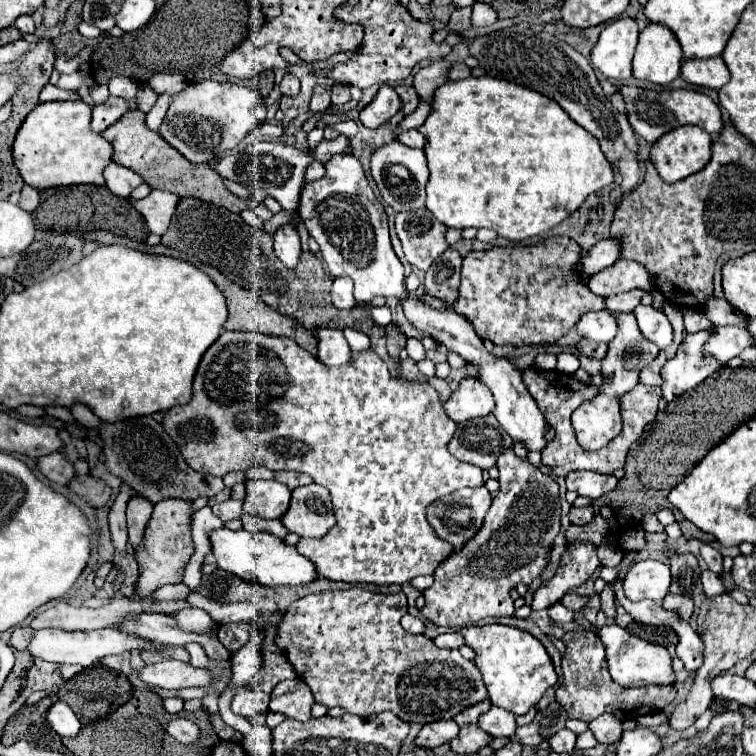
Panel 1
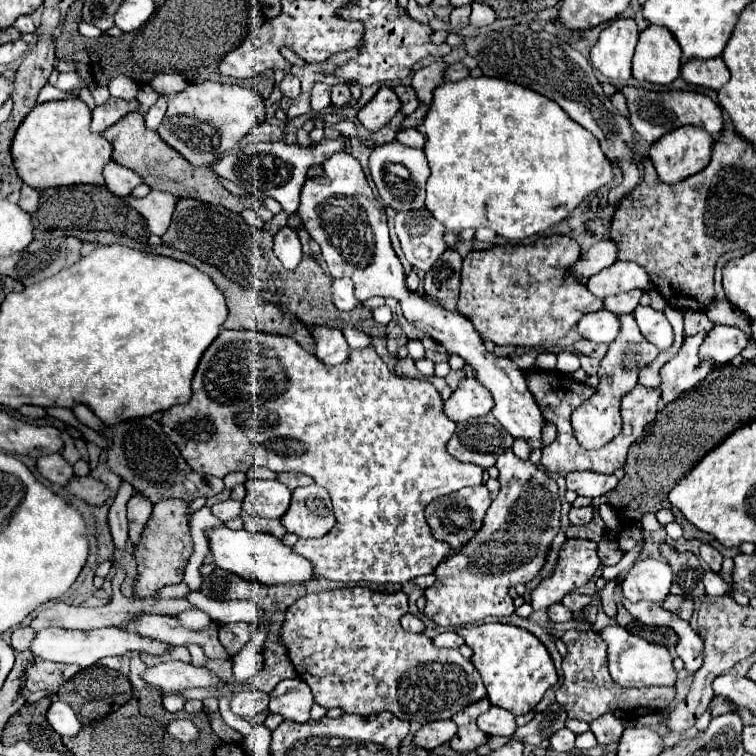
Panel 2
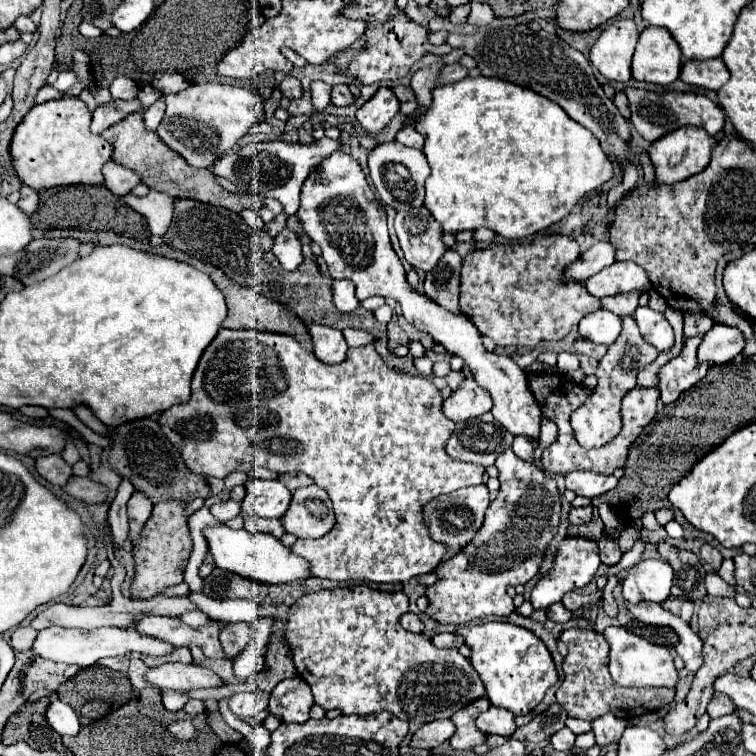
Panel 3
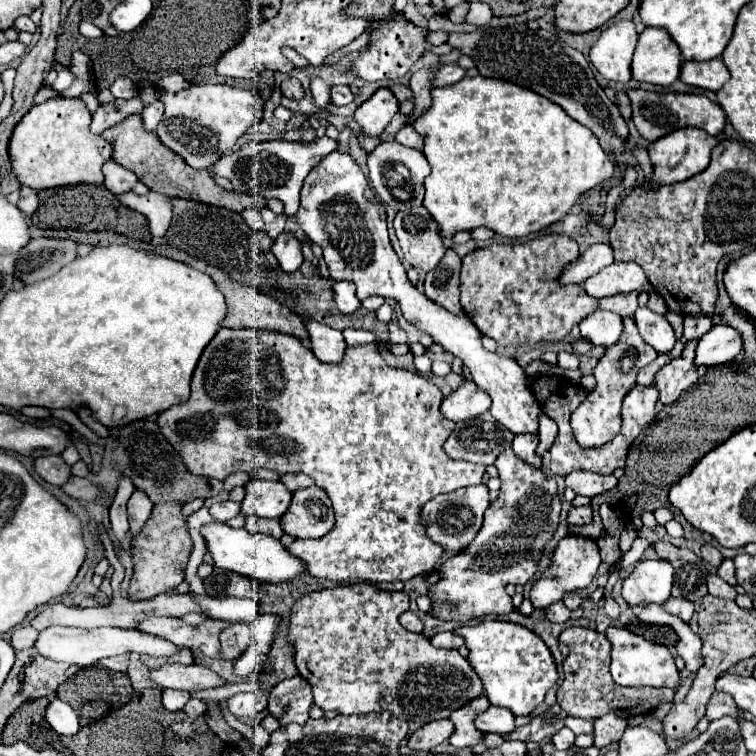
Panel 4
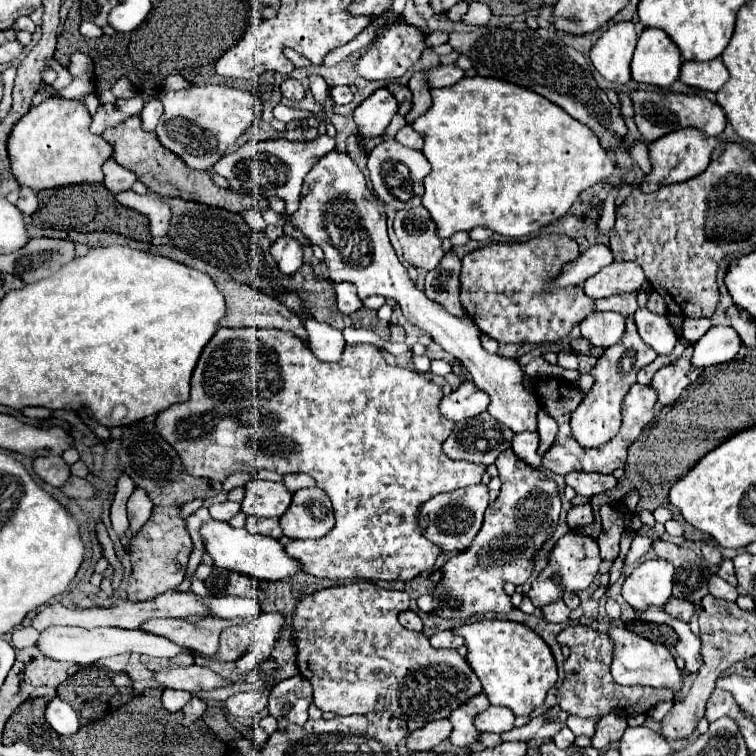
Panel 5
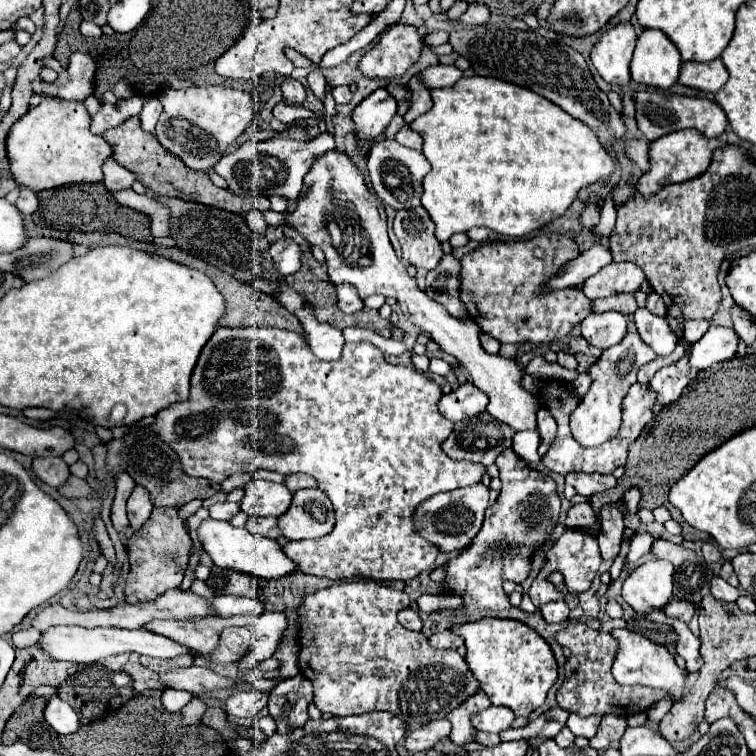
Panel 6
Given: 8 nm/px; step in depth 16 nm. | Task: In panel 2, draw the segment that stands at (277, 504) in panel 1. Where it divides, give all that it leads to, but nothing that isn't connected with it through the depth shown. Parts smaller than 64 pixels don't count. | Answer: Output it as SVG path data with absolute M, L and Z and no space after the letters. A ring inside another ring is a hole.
M248 480L244 512L260 518L282 518L290 506L290 490L278 480Z

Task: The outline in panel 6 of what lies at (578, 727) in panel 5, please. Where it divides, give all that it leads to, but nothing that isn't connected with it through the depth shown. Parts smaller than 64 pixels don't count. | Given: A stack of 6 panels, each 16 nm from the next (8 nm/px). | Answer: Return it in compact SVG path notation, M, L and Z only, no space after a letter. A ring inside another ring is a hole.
M570 714L568 720L566 720L566 726L576 734L576 736L586 736L586 738L592 738L596 734L596 728L600 724L600 718L602 716L588 716L588 718L582 718L578 714Z

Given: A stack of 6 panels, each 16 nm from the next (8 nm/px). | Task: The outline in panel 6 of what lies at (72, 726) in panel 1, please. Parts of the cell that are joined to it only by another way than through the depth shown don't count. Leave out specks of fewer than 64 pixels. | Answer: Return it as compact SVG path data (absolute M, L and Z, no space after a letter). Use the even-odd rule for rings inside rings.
M52 696L44 710L46 722L58 732L58 734L74 734L80 726L78 714L72 710L72 706L58 696Z

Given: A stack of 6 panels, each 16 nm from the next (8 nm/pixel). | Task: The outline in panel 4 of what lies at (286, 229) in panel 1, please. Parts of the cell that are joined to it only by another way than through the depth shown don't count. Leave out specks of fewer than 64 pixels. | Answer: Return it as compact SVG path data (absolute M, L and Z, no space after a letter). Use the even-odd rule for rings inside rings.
M286 230L274 240L272 254L278 258L284 272L294 272L304 262L302 246L300 246L298 238L292 232L286 232Z

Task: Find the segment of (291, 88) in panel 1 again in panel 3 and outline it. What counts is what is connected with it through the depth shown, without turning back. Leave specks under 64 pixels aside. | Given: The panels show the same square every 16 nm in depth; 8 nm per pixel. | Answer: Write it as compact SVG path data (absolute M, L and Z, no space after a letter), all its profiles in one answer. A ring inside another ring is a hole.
M286 76L284 80L282 80L282 84L280 84L280 90L282 90L282 94L286 96L286 98L298 98L300 94L302 94L302 86L300 86L300 80L298 78L294 78L294 76Z

